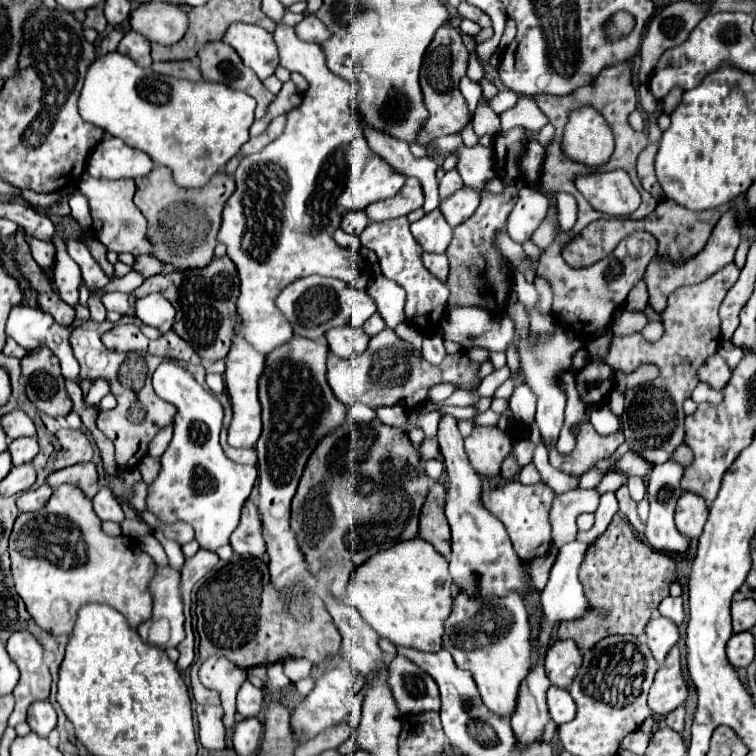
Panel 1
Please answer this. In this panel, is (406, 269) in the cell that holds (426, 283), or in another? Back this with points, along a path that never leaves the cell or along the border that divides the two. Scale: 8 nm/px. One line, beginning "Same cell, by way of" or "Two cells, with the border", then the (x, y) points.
Same cell, by way of (427, 277)

